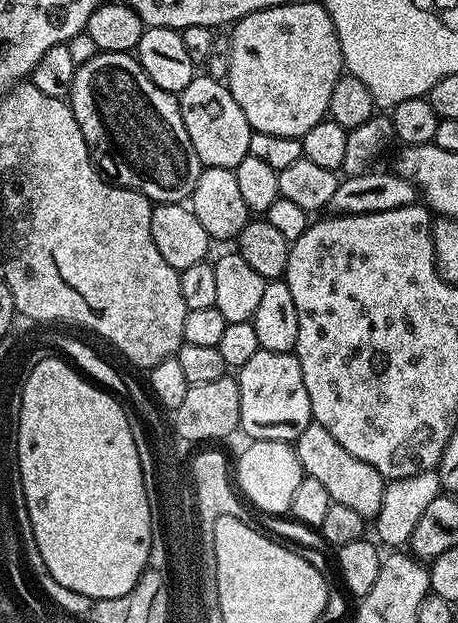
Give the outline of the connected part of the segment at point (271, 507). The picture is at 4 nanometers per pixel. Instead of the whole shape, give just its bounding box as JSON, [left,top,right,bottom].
[233,440,305,516]

